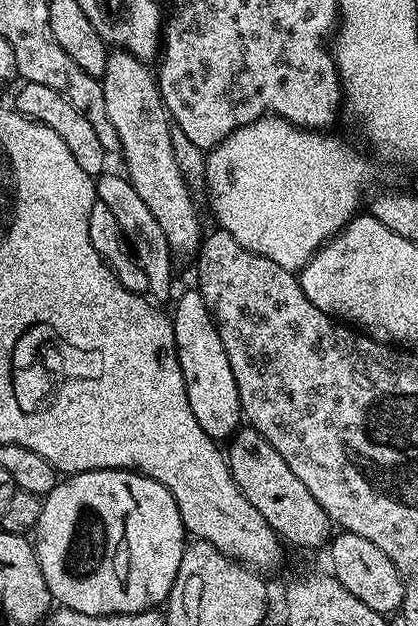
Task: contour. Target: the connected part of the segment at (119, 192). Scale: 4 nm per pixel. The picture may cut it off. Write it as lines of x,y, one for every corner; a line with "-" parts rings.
121,173
98,175
95,179
95,186
97,203
109,210
110,217
117,222
118,229
125,234
126,241
133,246
133,251
137,254
137,263
141,266
142,273
145,274
146,285
149,286
148,294
157,301
167,298
169,290
173,287
175,253
167,245
167,236
163,234
163,228
160,227
159,221
155,221
155,217
151,217
151,209
147,209
147,201
143,201
143,197
139,197
139,193
135,193
128,178

